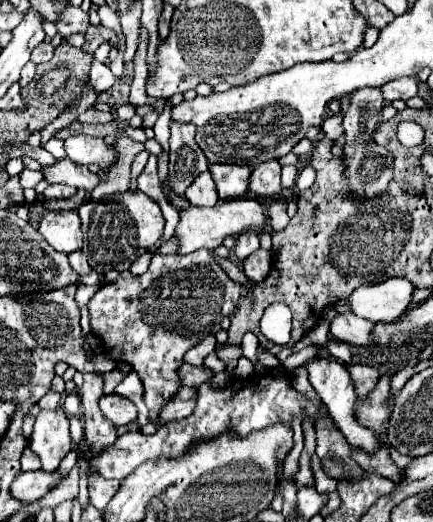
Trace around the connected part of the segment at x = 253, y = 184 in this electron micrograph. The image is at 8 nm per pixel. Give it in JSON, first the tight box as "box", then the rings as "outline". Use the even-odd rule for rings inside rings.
{"box":[250,159,282,197],"outline":[[[270,159],[270,161],[256,165],[252,171],[252,177],[250,177],[250,191],[256,197],[278,195],[282,191],[280,169],[282,169],[282,165],[276,159]]]}

